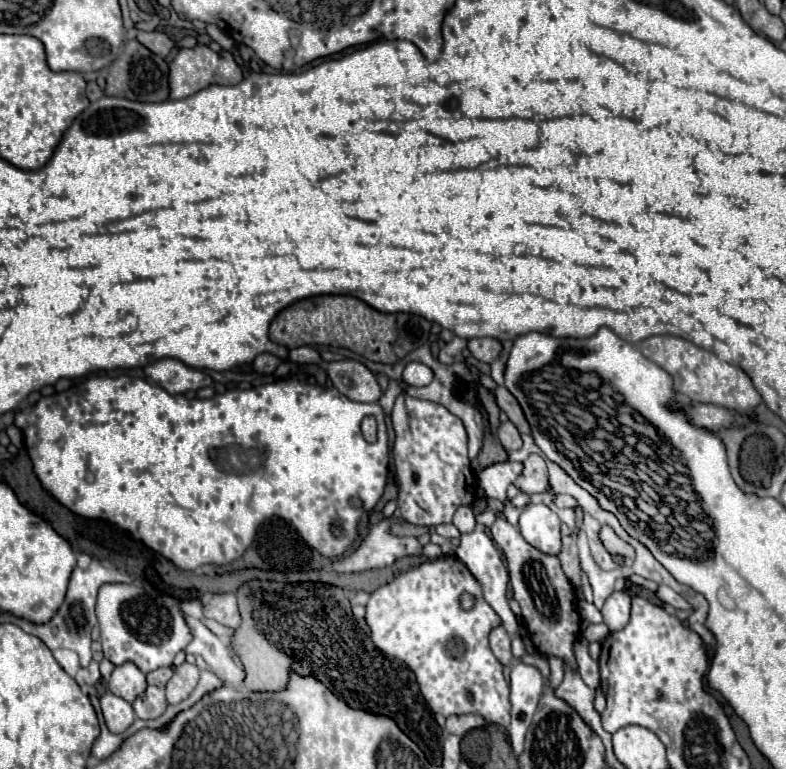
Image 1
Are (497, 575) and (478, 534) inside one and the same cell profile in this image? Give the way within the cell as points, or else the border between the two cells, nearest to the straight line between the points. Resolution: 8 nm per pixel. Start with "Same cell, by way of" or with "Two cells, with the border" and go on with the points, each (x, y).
Same cell, by way of (487, 562), (483, 544)

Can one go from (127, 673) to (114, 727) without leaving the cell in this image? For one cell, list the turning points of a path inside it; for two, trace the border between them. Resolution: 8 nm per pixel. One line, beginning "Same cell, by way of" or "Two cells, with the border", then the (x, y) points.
Two cells, with the border (106, 689), (111, 690), (111, 693), (114, 693), (115, 695), (122, 697), (123, 699), (125, 699), (125, 701), (128, 701), (130, 704), (132, 704)

